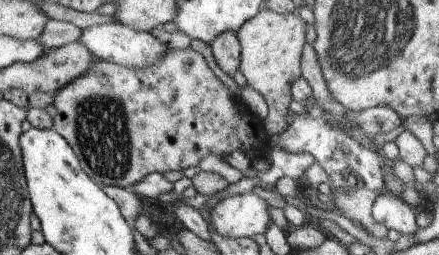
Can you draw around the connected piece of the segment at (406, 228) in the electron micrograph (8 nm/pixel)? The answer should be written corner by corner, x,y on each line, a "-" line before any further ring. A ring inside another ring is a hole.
380,193
371,205
371,216
387,229
395,229
401,236
413,236
417,232
414,222
416,211
401,198

